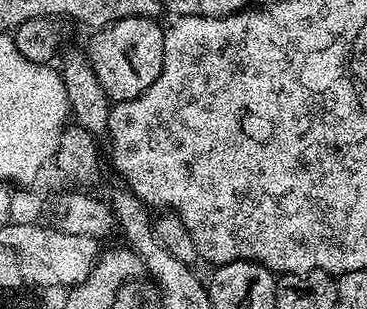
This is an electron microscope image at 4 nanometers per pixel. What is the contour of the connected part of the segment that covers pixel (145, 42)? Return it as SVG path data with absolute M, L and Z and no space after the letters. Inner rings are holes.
M129 18L128 20L116 20L116 24L106 26L103 30L97 31L90 42L88 57L92 72L96 72L96 80L100 82L100 88L109 96L111 103L127 102L136 96L143 94L160 76L160 68L164 64L164 40L166 35L163 27L153 18Z

